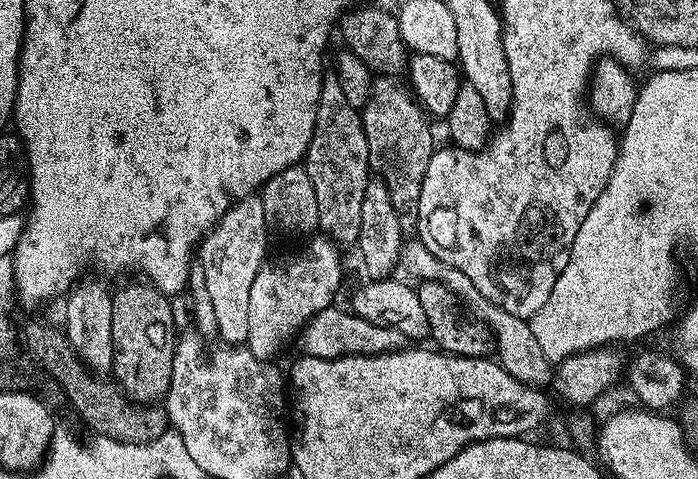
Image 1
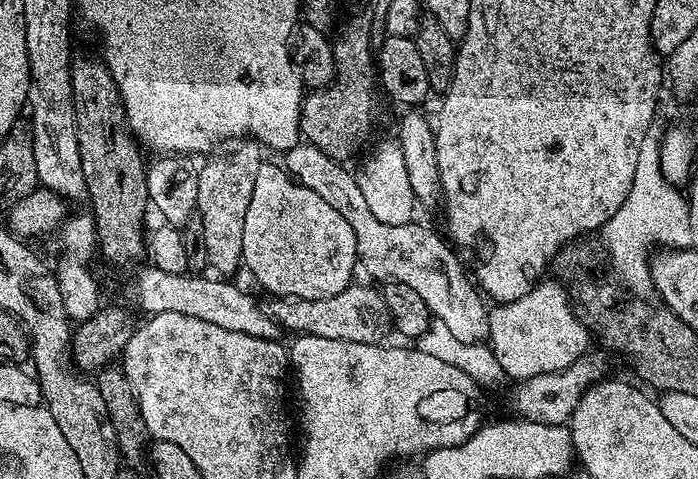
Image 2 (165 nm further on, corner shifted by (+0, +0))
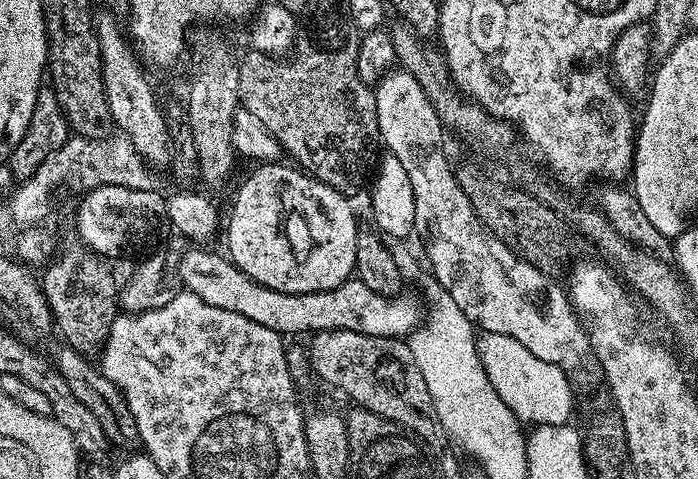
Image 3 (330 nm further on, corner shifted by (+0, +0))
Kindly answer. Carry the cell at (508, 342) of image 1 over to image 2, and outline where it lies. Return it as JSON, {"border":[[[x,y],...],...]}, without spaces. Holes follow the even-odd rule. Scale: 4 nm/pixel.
{"border":[[[307,142],[296,144],[289,152],[283,153],[282,164],[289,176],[299,180],[302,186],[314,190],[314,194],[318,194],[318,198],[330,202],[330,206],[334,206],[334,210],[338,210],[338,214],[342,214],[342,218],[346,218],[346,222],[350,222],[350,230],[354,234],[354,242],[356,243],[356,259],[359,267],[365,268],[373,276],[373,278],[371,277],[373,281],[380,280],[376,282],[391,282],[410,286],[410,290],[415,290],[422,298],[422,302],[426,302],[426,306],[433,317],[439,323],[444,324],[446,329],[450,330],[451,334],[454,334],[459,341],[478,344],[489,339],[489,305],[484,305],[486,300],[481,289],[477,287],[469,275],[467,277],[464,274],[463,266],[456,261],[455,254],[457,255],[457,253],[443,235],[440,237],[434,229],[427,228],[426,225],[418,224],[418,222],[398,226],[378,222],[359,189],[355,175],[351,171],[348,173],[344,169],[347,167],[341,161],[331,160],[322,150],[318,150],[318,146]]]}

